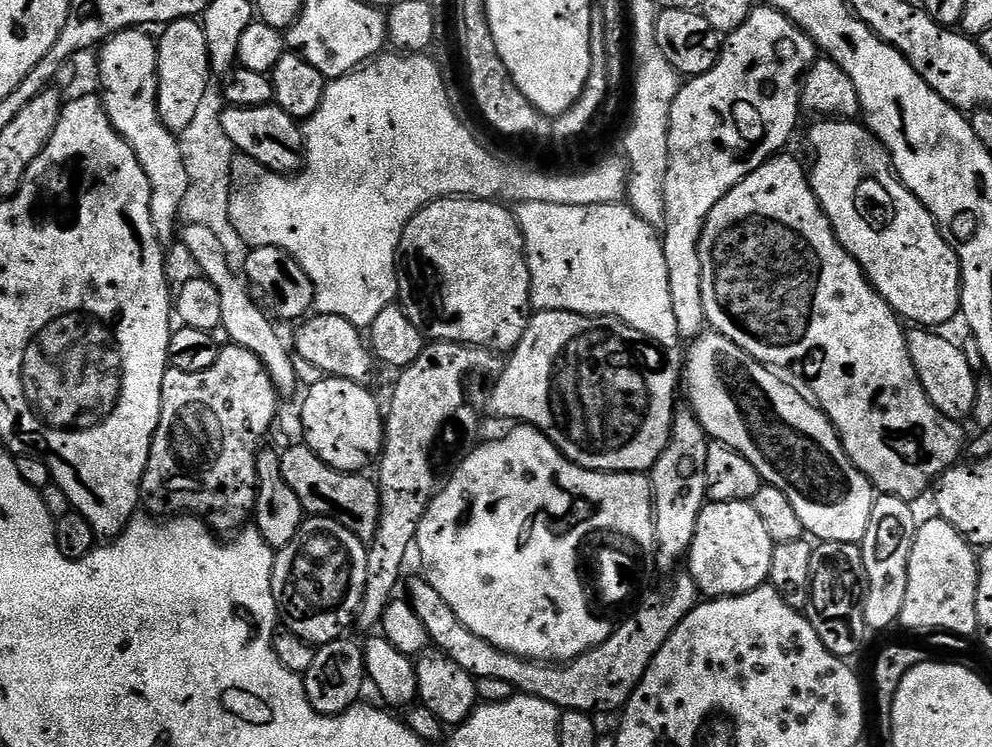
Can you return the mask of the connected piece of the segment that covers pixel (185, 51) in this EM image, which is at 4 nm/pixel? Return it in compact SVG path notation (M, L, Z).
M199 19L175 20L161 32L164 33L158 36L156 45L156 101L164 125L179 134L186 130L186 126L190 126L194 113L202 103L213 75L212 63L208 57L204 25Z

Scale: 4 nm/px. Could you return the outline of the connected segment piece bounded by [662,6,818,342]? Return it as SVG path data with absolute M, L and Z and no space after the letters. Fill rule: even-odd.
M756 6L753 7L750 18L746 18L746 22L742 22L742 26L738 26L738 30L727 33L715 66L706 74L691 77L674 98L670 110L670 126L668 127L670 130L670 158L668 159L668 173L666 174L666 210L664 211L664 223L662 225L662 243L664 257L666 258L666 274L670 274L670 302L674 306L674 322L678 322L678 330L685 341L695 340L706 328L704 307L702 306L702 258L700 257L700 239L702 238L706 218L710 214L710 210L714 210L714 206L718 206L718 202L722 198L726 198L726 194L730 194L730 190L734 190L734 186L738 186L738 182L742 182L750 173L758 170L758 166L762 166L773 156L783 153L787 149L784 147L787 146L788 139L791 138L792 131L795 130L800 116L802 117L800 93L804 77L808 75L808 69L816 63L817 59L818 49L815 41L803 29L799 28L792 19L781 14L776 8Z

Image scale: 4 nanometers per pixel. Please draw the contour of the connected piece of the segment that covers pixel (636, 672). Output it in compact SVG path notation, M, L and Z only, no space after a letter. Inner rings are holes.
M680 575L675 577L677 580L673 582L672 589L657 602L656 608L644 608L636 617L633 615L625 619L615 629L613 636L611 633L602 643L589 647L567 662L525 660L523 656L498 650L486 642L486 638L478 638L478 634L466 630L466 626L458 622L458 614L446 606L442 594L438 594L438 590L434 590L434 586L430 586L426 579L410 581L406 599L428 631L429 641L451 660L458 662L458 666L462 666L462 670L476 680L497 679L509 683L517 693L545 700L561 710L589 714L619 713L639 686L658 650L670 638L682 618L686 618L686 614L690 614L698 603L696 583L691 576Z

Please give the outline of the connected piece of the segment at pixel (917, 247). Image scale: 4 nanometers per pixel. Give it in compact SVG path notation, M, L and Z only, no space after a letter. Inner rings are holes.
M820 118L815 122L817 124L808 132L808 144L816 155L812 168L810 164L812 192L832 223L840 245L860 263L872 287L897 316L905 321L913 320L913 325L929 330L939 329L939 324L948 324L955 316L957 319L960 312L960 259L926 206L922 206L916 195L900 181L893 169L892 157L879 138L852 118Z

